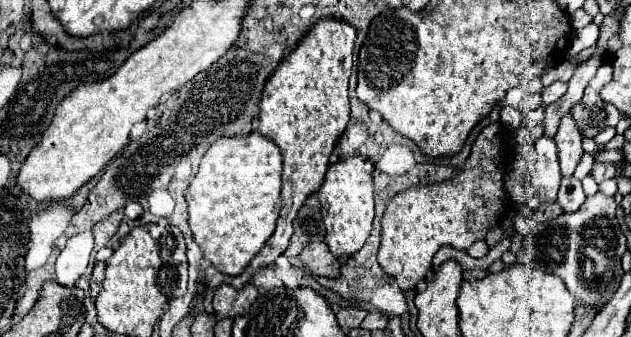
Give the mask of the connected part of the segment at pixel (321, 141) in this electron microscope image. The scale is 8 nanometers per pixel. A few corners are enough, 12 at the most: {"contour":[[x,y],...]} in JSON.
{"contour":[[322,18],[276,68],[260,134],[284,160],[276,232],[242,288],[286,252],[350,120],[356,30]]}

